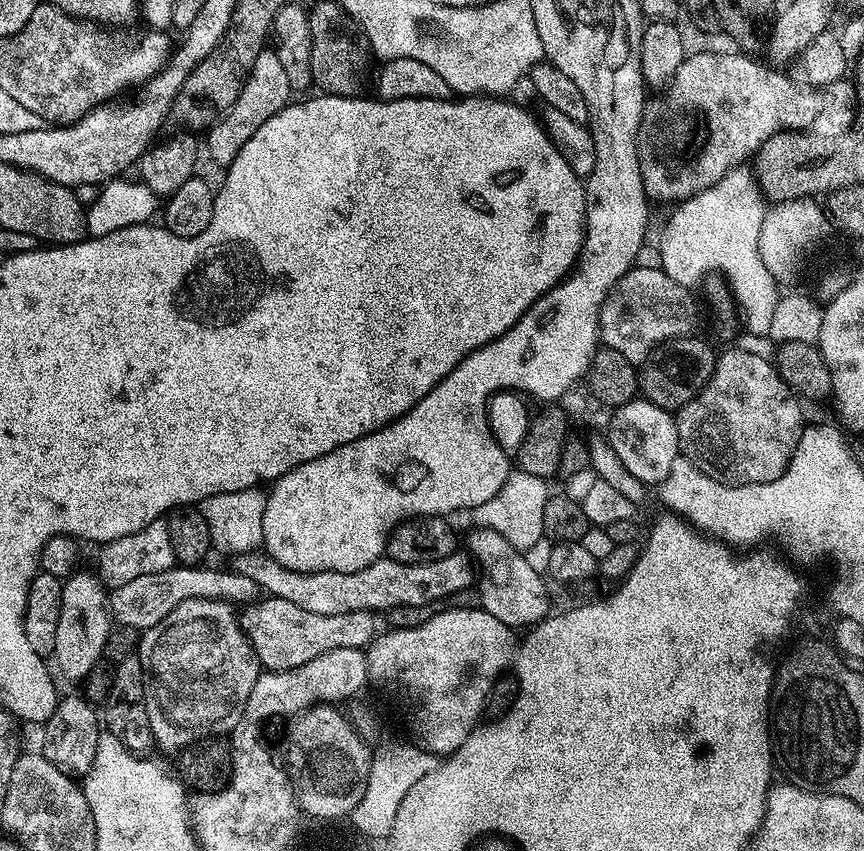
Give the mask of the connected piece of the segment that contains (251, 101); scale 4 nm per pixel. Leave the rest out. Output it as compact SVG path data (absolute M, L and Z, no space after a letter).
M265 50L254 58L252 72L248 80L242 86L238 98L234 102L231 111L227 113L226 118L221 118L212 125L208 136L208 152L217 160L221 166L232 164L237 157L238 150L246 146L250 134L266 122L274 114L278 114L282 109L287 108L293 95L290 81L286 78L286 69L282 67L282 61L278 59L275 50Z

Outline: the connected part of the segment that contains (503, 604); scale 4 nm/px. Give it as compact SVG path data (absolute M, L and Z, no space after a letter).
M479 526L471 529L466 552L478 569L478 604L485 612L494 614L498 622L508 625L513 630L535 626L549 615L548 588L544 585L545 577L536 573L536 568L527 560L521 549L510 546L502 534Z

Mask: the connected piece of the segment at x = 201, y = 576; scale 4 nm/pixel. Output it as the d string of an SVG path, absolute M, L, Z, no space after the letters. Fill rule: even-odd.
M174 566L170 570L162 570L162 574L142 574L142 578L134 578L122 586L112 588L110 608L115 623L143 630L162 622L162 618L166 618L174 606L187 600L223 600L225 604L243 606L261 599L260 587L251 578L246 578L246 574L238 574L227 567L208 567Z

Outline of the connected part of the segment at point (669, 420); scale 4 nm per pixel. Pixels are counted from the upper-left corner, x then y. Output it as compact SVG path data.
M637 398L615 409L611 416L606 439L614 454L622 458L622 466L626 466L626 470L630 470L630 474L645 486L659 486L670 474L676 457L681 455L675 415L654 406L649 400Z

